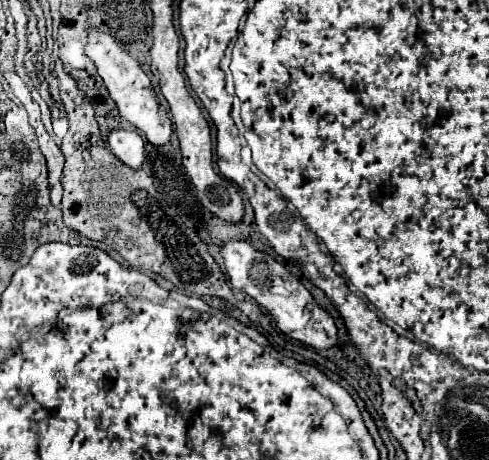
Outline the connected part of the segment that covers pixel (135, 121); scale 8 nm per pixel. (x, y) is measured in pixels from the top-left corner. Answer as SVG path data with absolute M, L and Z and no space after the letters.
M95 30L89 32L89 42L85 46L85 54L95 62L99 76L103 78L111 98L115 100L115 104L119 108L121 118L131 122L137 130L141 130L153 146L169 144L171 134L173 134L173 122L167 118L163 106L159 104L159 98L151 86L151 80L141 70L141 64L135 58L131 58L129 52L117 40L113 40L109 34L95 32Z

